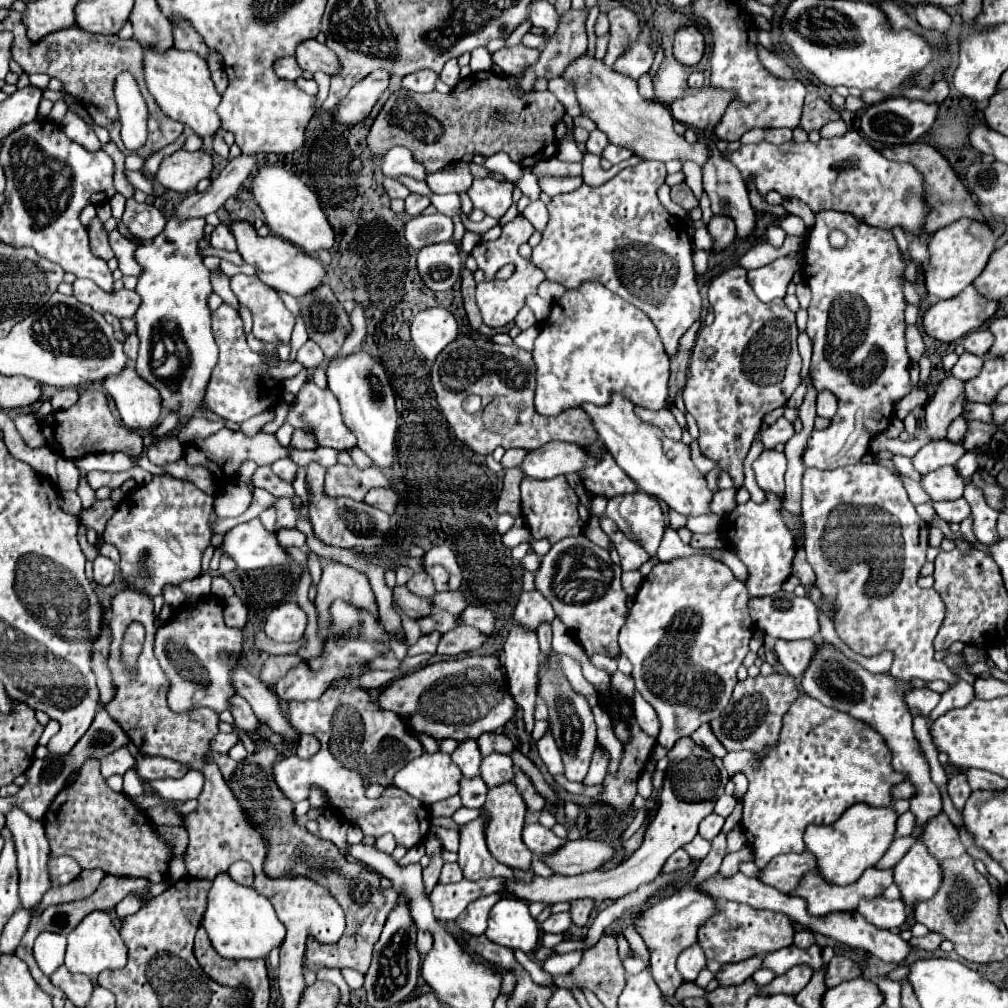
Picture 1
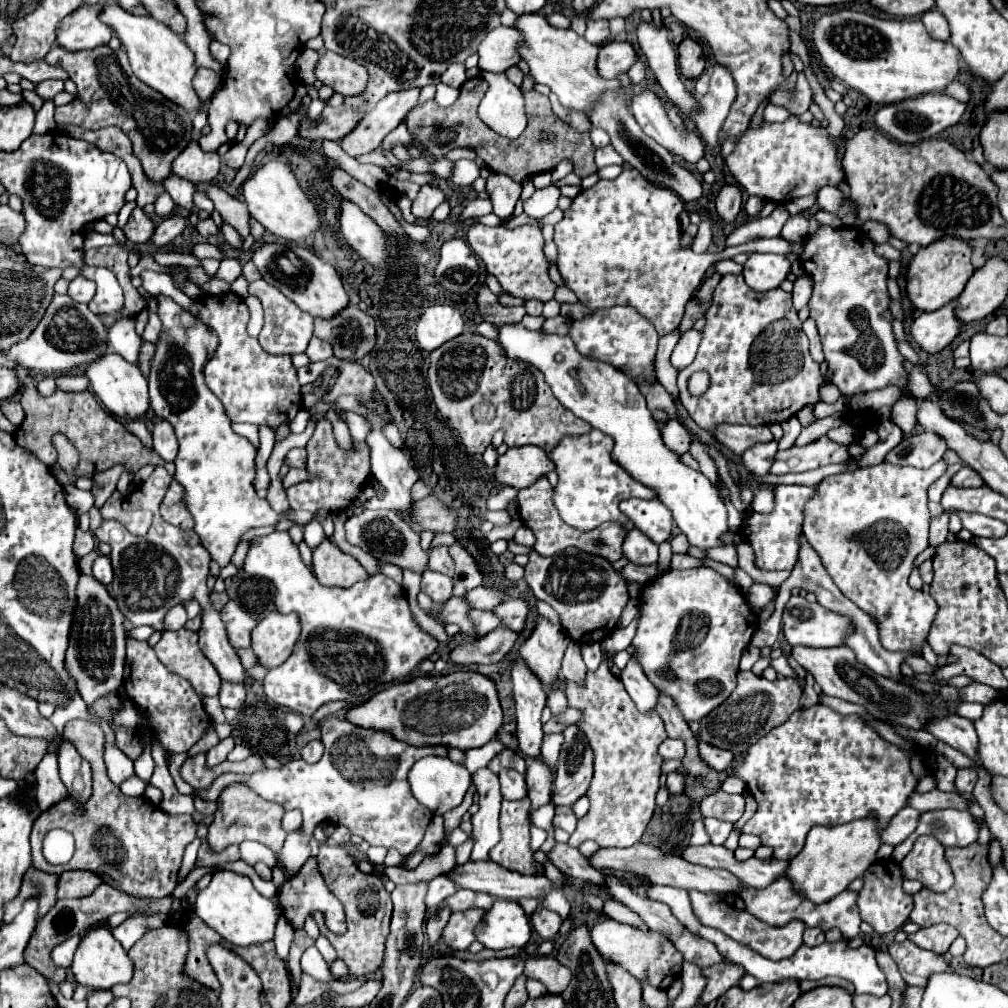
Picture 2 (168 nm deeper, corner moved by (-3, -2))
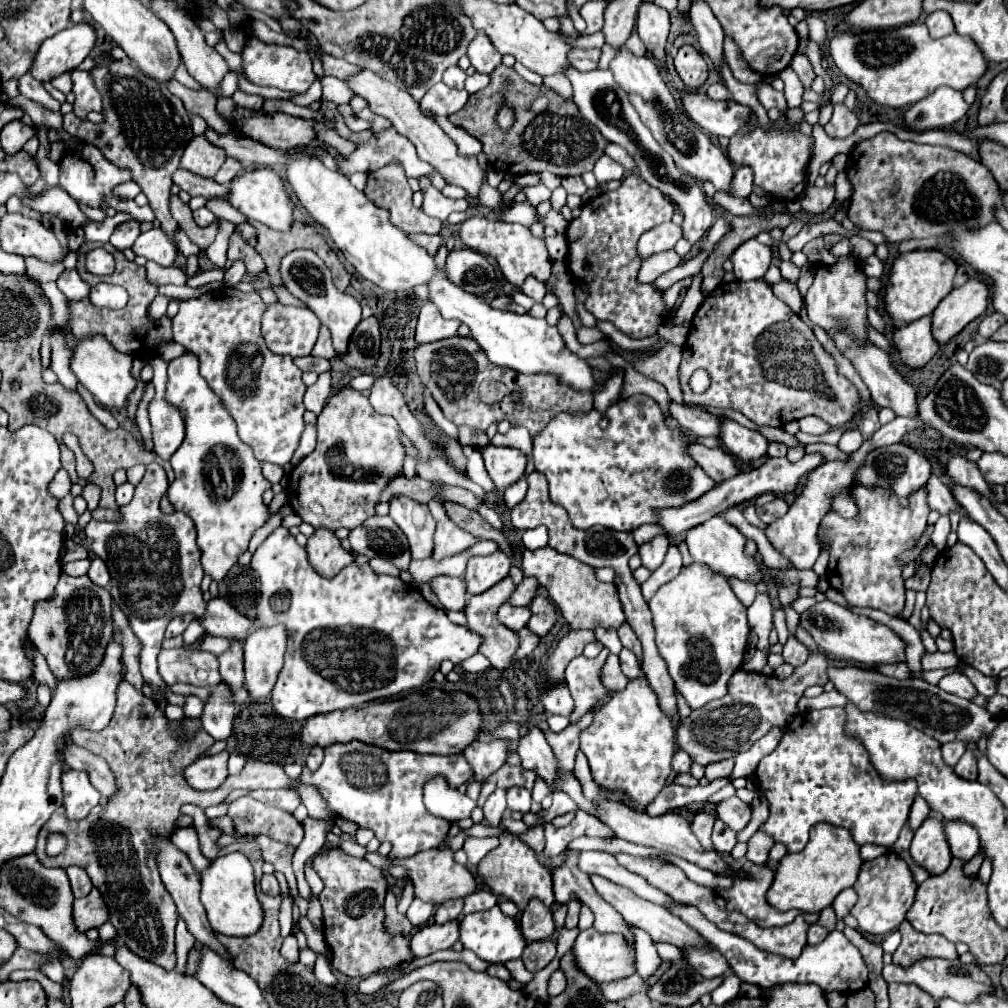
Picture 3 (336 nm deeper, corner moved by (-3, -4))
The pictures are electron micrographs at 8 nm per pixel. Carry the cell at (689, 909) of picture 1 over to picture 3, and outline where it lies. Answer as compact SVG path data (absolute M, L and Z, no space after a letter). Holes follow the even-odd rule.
M589 928L579 932L571 950L577 968L595 982L635 974L635 948L629 948L621 936L599 934Z

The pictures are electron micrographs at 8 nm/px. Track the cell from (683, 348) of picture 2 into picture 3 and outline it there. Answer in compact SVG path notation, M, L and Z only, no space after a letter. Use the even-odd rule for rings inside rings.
M659 326L657 328L657 336L661 336L661 338L665 338L665 340L669 340L669 342L673 342L675 346L683 346L685 344L685 338L687 338L687 328L683 328L683 326L675 326L675 328L665 328L665 326Z

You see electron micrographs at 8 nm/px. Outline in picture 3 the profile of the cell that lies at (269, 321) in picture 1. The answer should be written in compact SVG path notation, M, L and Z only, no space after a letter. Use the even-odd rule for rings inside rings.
M271 304L263 314L263 338L271 352L309 356L319 334L319 318L309 308Z

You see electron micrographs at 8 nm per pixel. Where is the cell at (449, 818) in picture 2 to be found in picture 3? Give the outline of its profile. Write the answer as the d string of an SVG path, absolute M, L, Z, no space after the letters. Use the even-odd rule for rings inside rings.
M475 740L465 748L463 756L475 768L473 778L485 780L485 776L499 770L507 762L507 756L511 750L513 750L511 740L491 740L491 742Z

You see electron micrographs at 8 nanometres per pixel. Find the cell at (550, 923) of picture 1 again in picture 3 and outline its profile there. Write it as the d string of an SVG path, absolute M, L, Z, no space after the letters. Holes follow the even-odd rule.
M531 900L523 910L523 914L519 916L519 930L523 938L529 942L551 938L551 934L555 932L551 910L543 902Z

